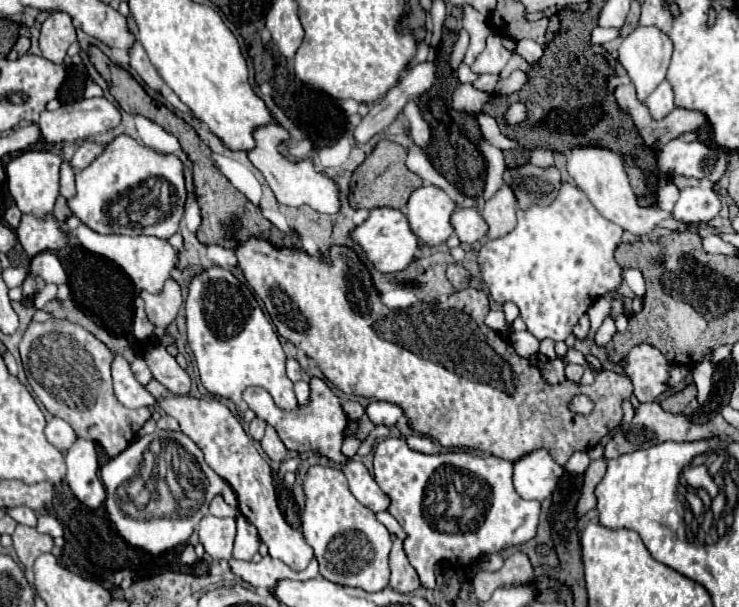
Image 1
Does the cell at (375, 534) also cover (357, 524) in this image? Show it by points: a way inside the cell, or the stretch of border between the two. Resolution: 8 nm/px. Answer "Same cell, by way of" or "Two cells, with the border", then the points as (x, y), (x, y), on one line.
Same cell, by way of (367, 526)

